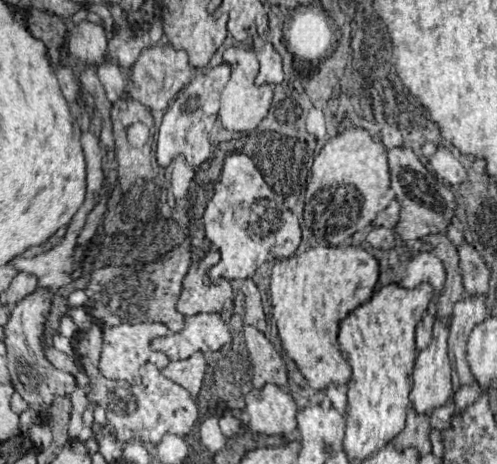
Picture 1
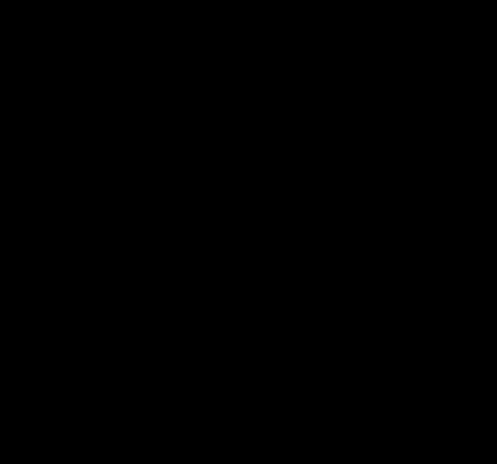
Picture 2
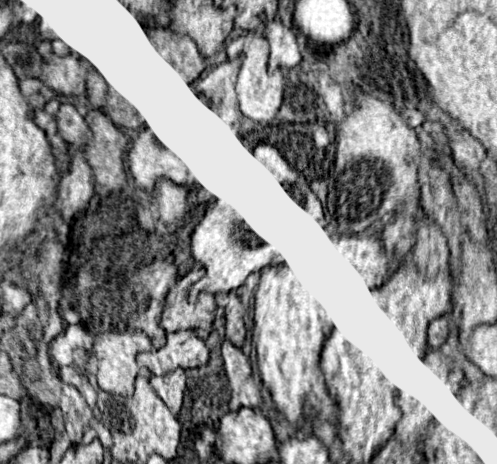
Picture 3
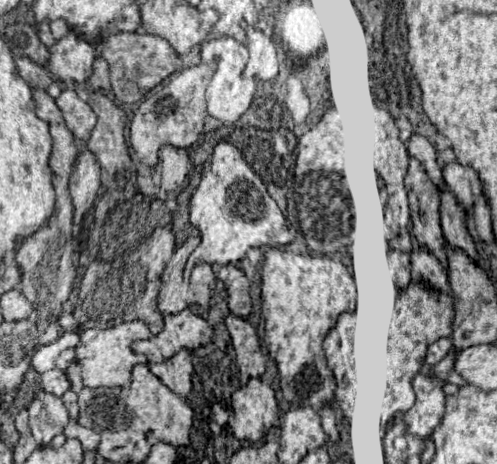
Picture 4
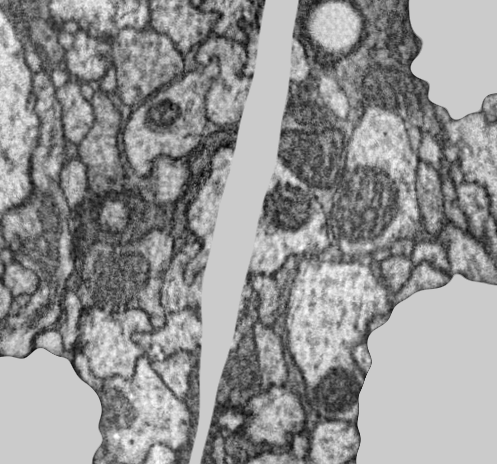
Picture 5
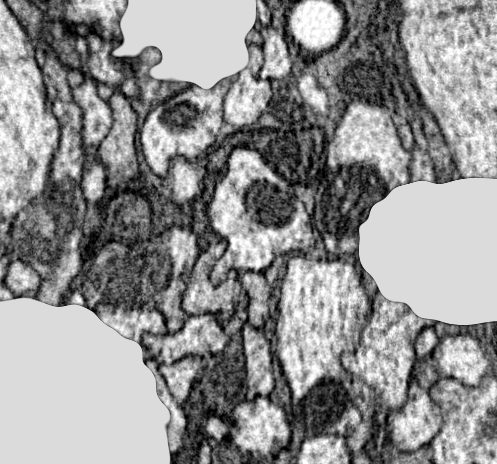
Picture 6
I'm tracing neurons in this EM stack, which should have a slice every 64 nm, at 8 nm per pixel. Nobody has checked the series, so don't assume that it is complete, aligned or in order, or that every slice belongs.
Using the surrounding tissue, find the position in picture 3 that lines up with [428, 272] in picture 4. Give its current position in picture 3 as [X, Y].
[429, 238]

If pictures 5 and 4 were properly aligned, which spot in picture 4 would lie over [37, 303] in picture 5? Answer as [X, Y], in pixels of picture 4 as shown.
[27, 324]

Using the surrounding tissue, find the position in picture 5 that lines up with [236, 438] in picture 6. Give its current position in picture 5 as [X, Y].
[250, 427]

